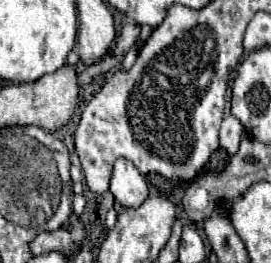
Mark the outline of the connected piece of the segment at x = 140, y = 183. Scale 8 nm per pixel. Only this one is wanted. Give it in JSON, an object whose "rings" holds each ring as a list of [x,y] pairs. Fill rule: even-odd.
{"rings":[[[126,159],[114,163],[110,191],[122,207],[140,207],[148,199],[148,183],[140,171]]]}

